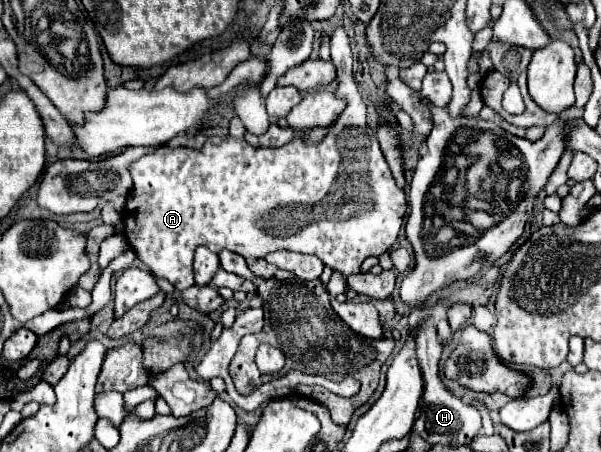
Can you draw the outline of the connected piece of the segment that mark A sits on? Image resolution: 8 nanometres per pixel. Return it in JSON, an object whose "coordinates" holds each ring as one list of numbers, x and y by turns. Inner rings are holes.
{"coordinates":[[343,25,331,35,331,61,337,67,339,79,335,93,347,101,347,107,319,145,291,141,277,149,255,149,245,139,227,135,223,139,211,137,203,149,197,151,189,147,159,147,129,165,133,189,125,203,125,237,137,253,137,259,147,265,153,275,167,279,179,291,191,287,193,253,199,245,209,247,213,253,227,249,245,259,261,259,277,249,309,253,343,275,359,273,367,257,391,249,403,225,407,201,403,189,393,181,375,133,367,133,367,107,351,75,353,53,349,33]]}

